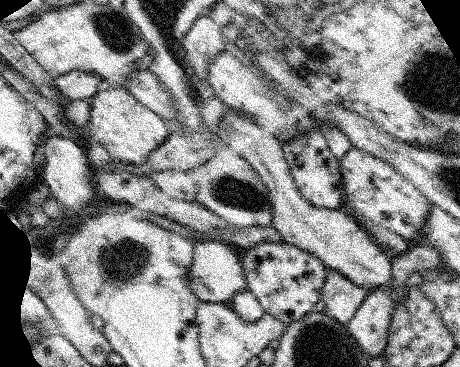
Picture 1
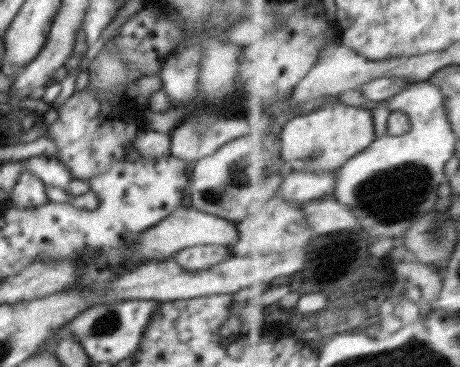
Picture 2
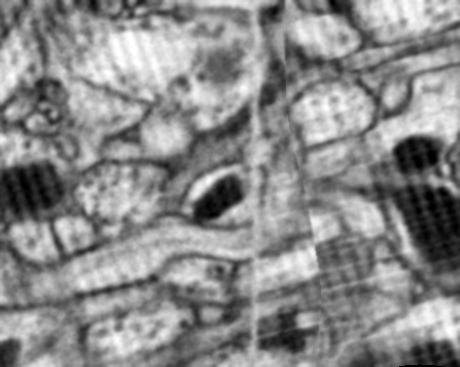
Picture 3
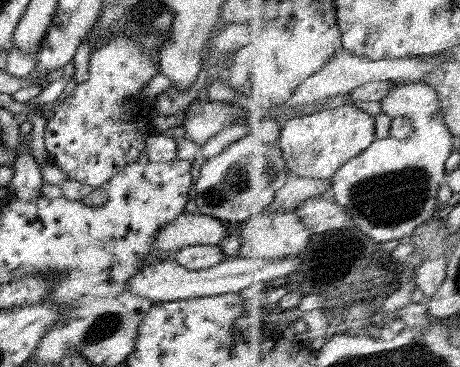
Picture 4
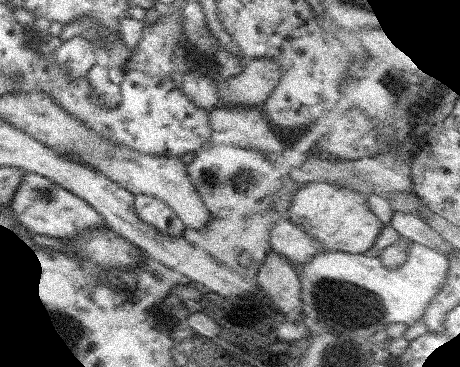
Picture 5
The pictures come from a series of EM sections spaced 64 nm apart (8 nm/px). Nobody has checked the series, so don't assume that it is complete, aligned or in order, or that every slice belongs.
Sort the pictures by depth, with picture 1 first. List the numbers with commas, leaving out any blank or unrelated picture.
1, 3, 5, 2, 4

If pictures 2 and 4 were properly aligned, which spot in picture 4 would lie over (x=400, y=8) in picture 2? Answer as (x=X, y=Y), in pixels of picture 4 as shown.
(x=400, y=8)

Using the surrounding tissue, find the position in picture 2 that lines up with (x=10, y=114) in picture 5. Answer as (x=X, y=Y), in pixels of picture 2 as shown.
(x=25, y=290)

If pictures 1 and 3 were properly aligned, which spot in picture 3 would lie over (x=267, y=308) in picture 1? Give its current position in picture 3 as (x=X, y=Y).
(x=105, y=165)

